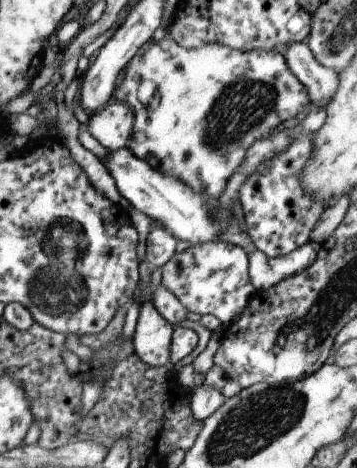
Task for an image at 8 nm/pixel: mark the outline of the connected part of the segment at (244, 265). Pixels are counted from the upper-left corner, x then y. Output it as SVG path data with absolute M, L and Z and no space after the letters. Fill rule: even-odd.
M209 241L173 255L163 265L161 284L173 293L189 312L211 313L227 327L243 315L247 303L256 293L249 279L248 255L237 245L224 241Z

